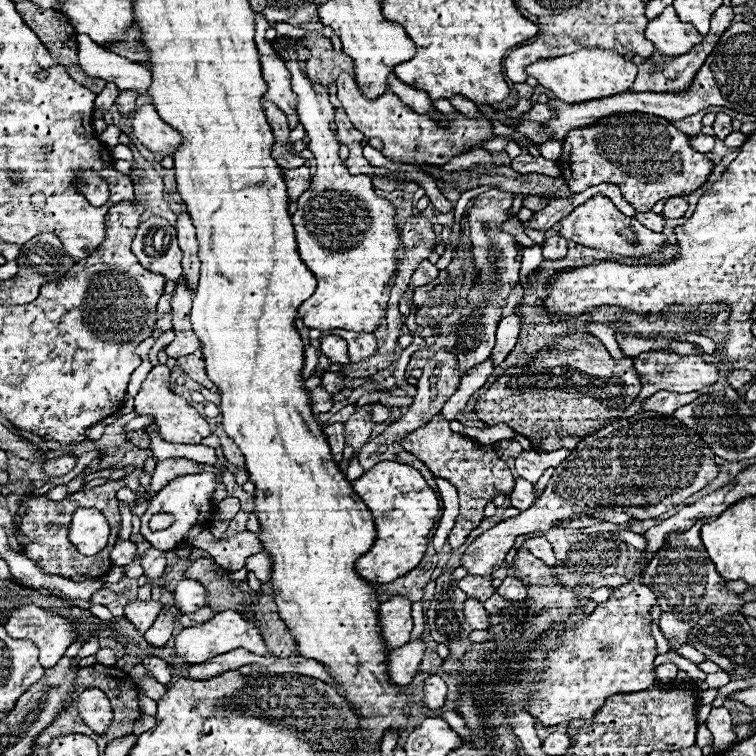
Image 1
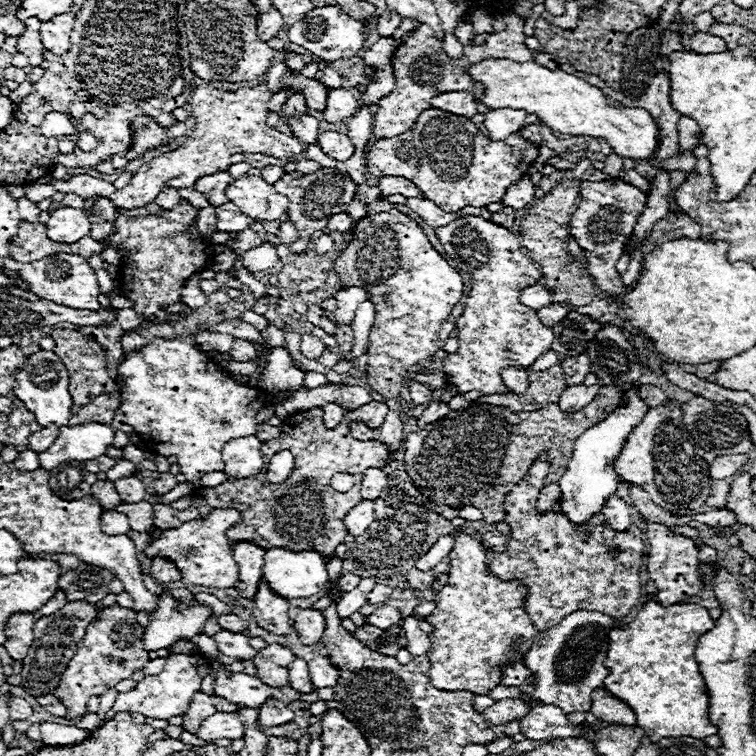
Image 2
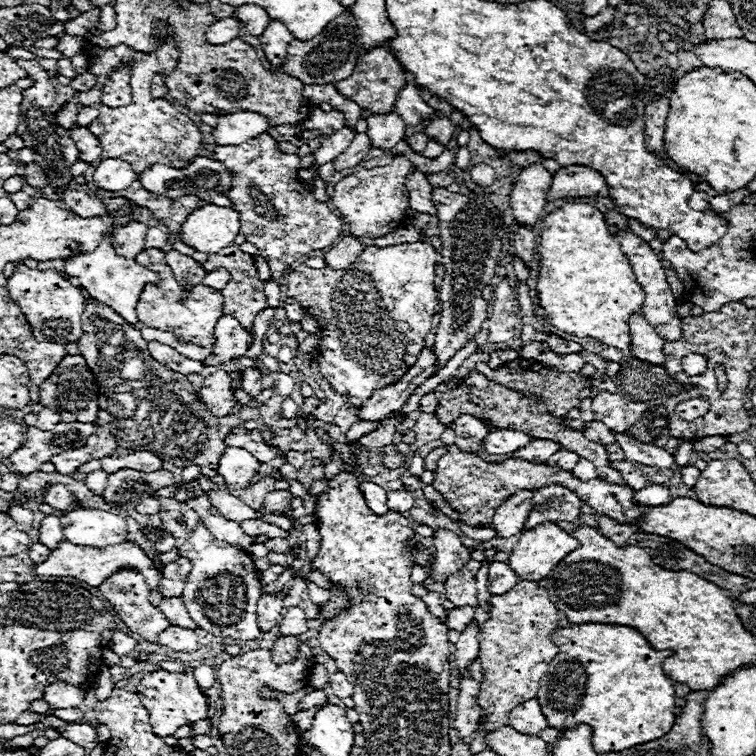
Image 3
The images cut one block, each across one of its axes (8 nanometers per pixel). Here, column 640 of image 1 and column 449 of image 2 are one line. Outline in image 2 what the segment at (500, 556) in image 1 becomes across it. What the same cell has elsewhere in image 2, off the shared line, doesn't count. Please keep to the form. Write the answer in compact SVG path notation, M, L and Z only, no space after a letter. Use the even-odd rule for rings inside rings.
M604 386L594 402L580 412L562 412L558 404L534 412L512 412L510 408L492 404L474 404L470 408L452 410L426 428L408 434L404 442L406 474L424 500L458 510L476 506L482 510L484 522L496 524L506 518L506 494L524 478L538 454L548 452L548 458L558 460L558 466L562 466L564 472L578 436L602 422L622 398L624 392L620 386Z

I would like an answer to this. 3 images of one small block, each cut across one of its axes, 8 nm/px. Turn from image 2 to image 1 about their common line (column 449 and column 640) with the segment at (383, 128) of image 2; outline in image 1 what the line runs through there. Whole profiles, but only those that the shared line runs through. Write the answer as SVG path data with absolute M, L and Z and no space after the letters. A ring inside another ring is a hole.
M720 6L720 8L712 14L710 32L704 36L702 44L700 44L700 46L694 46L694 48L692 48L690 52L686 52L686 54L674 56L672 60L670 60L670 58L664 60L664 56L662 56L660 52L656 52L650 60L644 60L642 56L632 56L632 54L628 54L626 58L636 58L634 64L638 66L638 76L636 76L634 84L630 86L630 90L652 90L652 92L684 92L684 90L688 90L688 88L692 86L692 80L694 80L694 76L698 74L700 66L704 64L704 60L708 58L708 54L714 50L716 42L718 42L720 36L724 34L724 30L730 26L732 18L734 18L732 6Z

